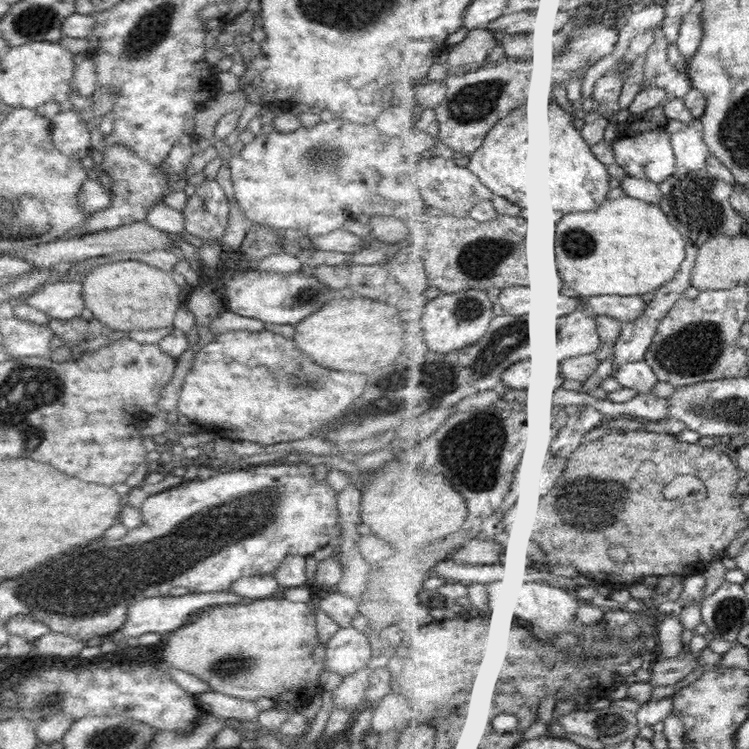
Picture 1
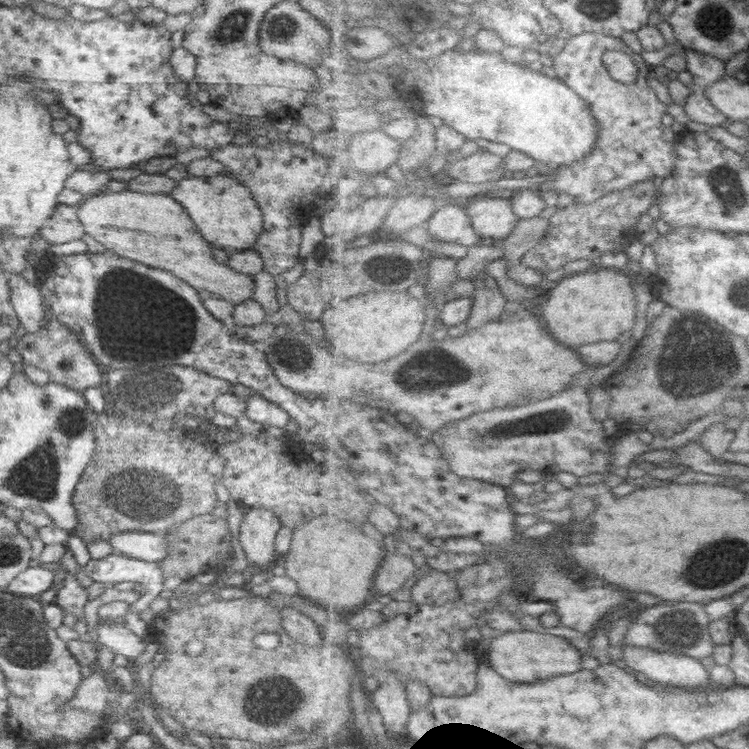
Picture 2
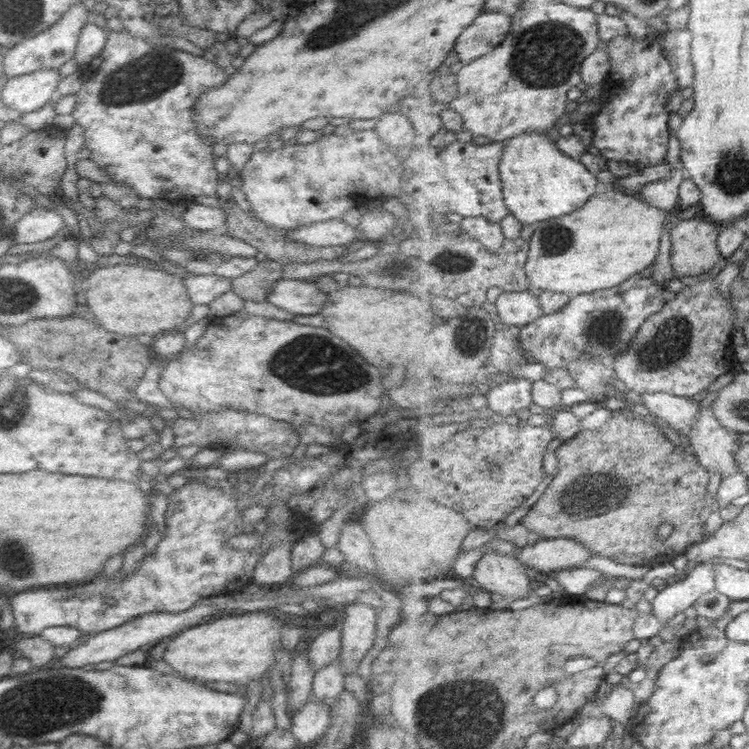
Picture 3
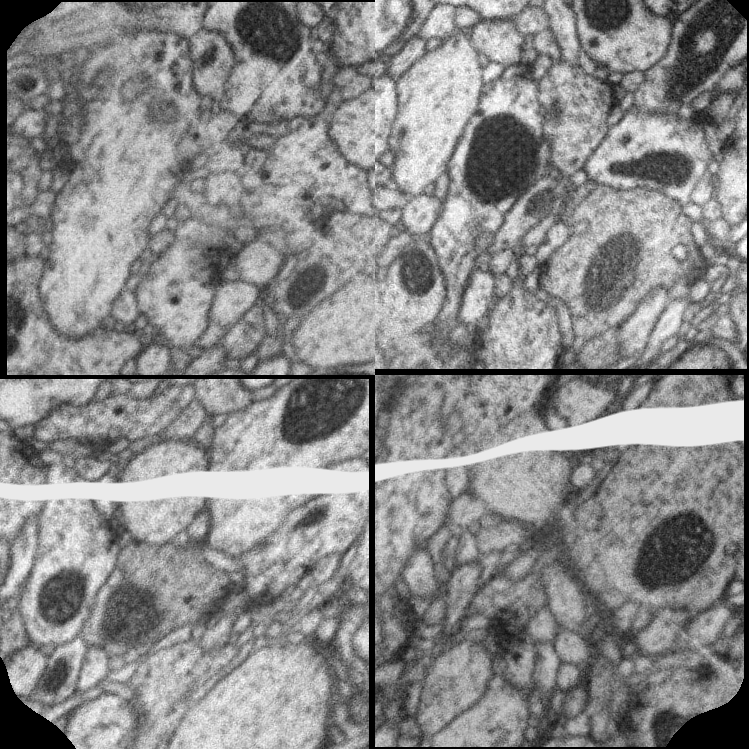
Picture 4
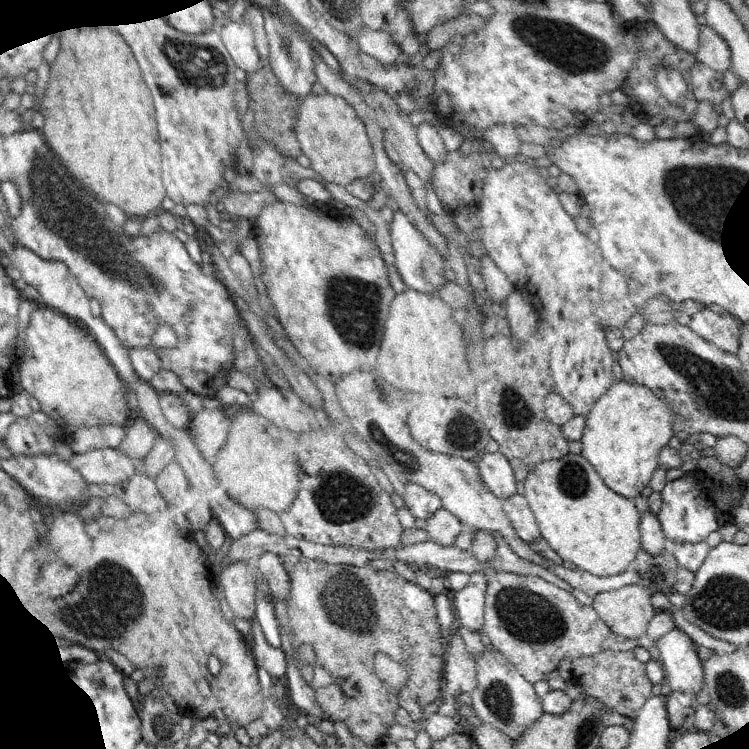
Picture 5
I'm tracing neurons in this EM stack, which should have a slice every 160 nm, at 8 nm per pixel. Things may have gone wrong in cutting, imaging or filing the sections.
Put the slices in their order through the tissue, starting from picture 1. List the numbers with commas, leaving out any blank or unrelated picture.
1, 5, 3, 4, 2

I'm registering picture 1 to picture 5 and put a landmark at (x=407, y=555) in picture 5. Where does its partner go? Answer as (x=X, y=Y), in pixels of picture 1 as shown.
(x=578, y=423)

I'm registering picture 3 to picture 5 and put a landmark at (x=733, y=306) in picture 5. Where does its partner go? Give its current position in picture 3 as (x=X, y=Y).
(x=475, y=10)

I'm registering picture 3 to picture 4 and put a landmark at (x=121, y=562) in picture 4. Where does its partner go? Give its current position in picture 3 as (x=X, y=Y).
(x=69, y=315)

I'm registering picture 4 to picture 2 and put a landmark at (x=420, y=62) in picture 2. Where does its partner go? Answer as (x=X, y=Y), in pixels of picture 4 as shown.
(x=131, y=163)

